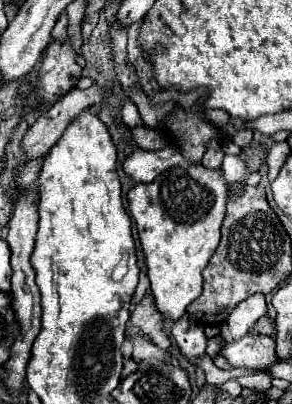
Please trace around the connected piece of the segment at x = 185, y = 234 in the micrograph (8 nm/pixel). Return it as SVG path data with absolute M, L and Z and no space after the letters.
M201 164L191 166L189 170L171 168L151 184L133 186L127 194L129 210L137 222L141 248L145 252L151 294L157 310L173 322L185 314L187 306L197 296L201 296L201 274L209 264L213 250L219 246L219 228L225 218L227 198L229 188L223 170L209 170Z

